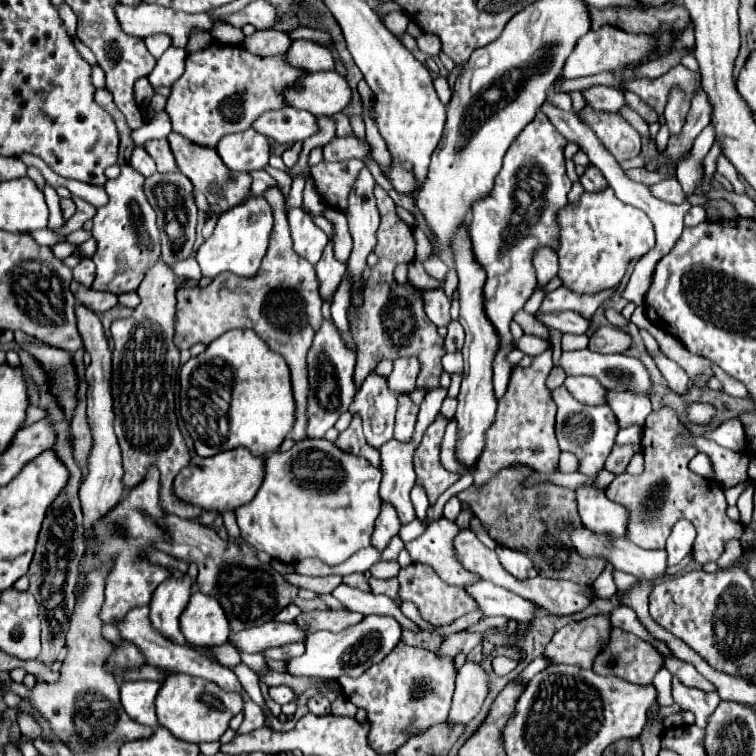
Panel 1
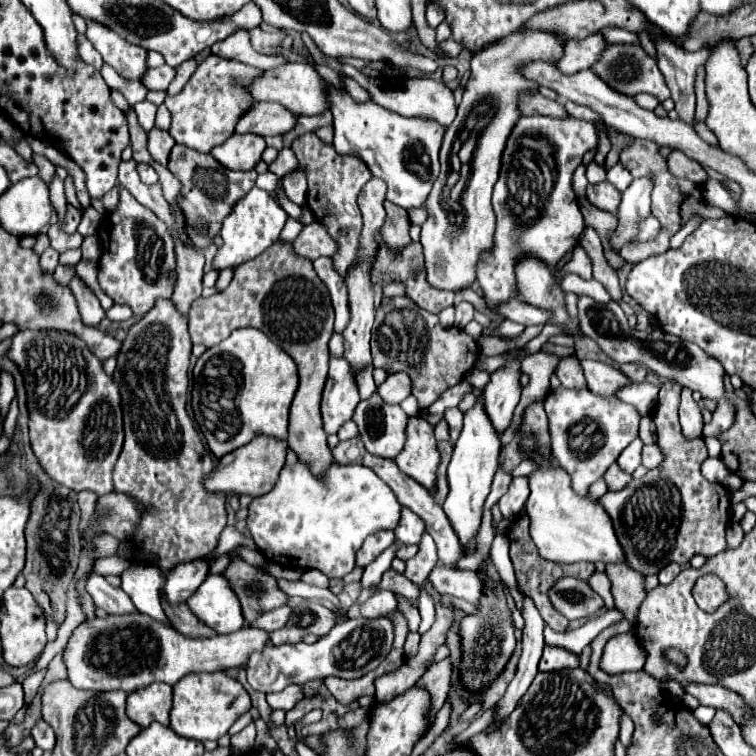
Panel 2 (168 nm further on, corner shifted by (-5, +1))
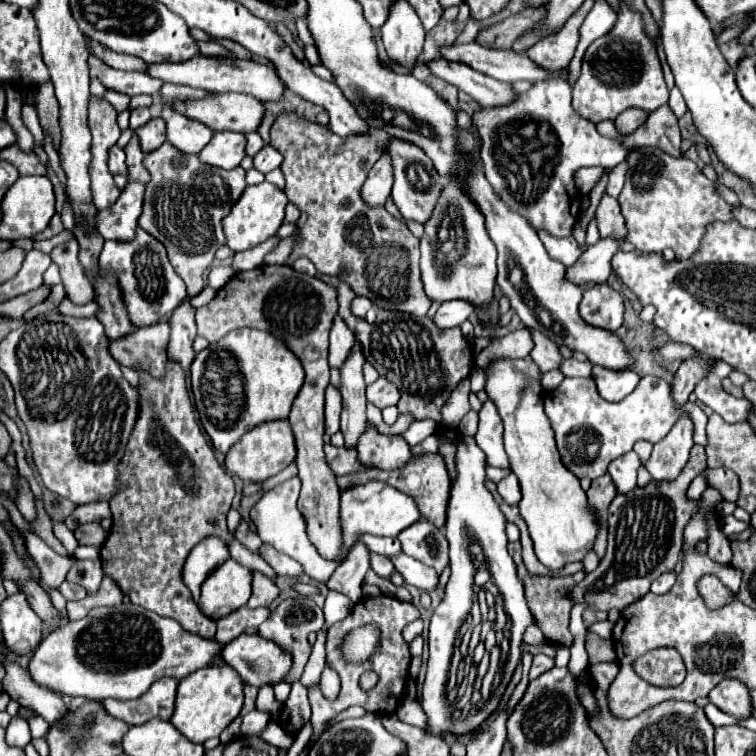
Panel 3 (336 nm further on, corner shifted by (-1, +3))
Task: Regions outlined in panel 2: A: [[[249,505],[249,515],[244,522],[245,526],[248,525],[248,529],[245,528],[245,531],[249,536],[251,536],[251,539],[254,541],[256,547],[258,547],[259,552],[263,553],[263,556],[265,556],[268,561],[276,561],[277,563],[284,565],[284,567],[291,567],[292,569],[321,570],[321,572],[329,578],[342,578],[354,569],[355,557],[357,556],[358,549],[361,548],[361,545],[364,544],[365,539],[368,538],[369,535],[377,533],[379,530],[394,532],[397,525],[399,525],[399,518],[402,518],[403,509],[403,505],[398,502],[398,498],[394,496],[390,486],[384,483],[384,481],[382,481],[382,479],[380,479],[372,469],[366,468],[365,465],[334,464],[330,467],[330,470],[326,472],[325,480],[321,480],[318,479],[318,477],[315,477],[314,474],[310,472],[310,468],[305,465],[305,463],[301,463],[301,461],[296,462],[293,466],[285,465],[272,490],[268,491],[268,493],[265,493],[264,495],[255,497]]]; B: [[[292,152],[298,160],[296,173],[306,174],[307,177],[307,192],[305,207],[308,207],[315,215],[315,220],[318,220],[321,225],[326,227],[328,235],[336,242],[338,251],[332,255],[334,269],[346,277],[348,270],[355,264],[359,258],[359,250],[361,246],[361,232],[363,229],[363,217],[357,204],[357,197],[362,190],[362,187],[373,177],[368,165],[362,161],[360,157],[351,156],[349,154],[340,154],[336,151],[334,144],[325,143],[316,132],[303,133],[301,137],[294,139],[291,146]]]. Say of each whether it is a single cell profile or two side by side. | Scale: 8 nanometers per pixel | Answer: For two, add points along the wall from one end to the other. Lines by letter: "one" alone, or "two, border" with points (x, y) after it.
A: one
B: one

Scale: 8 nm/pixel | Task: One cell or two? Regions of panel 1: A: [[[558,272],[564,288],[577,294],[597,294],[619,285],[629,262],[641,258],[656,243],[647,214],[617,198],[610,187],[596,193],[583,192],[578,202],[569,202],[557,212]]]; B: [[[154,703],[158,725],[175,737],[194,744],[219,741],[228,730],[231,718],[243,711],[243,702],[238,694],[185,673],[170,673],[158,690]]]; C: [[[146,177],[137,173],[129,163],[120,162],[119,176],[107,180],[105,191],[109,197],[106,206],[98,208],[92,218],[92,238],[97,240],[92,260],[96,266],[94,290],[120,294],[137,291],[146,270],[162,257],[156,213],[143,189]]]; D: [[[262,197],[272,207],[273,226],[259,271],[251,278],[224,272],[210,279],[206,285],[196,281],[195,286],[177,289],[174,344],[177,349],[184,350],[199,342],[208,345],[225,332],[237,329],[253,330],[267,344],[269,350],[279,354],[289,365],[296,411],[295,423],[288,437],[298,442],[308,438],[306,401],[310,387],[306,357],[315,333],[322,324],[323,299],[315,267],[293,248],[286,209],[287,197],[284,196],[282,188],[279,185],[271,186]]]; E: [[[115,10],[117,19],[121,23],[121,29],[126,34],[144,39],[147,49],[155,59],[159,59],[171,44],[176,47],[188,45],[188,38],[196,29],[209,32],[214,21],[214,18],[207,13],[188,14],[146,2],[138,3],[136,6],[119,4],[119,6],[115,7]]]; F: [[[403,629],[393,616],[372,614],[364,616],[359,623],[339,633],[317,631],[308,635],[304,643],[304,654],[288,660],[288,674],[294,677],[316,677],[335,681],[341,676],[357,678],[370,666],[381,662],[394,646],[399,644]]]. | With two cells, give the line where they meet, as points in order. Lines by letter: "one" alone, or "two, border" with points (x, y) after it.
A: one
B: one
C: one
D: one
E: two, border (143, 38), (151, 33), (163, 32), (170, 39), (171, 43)
F: one

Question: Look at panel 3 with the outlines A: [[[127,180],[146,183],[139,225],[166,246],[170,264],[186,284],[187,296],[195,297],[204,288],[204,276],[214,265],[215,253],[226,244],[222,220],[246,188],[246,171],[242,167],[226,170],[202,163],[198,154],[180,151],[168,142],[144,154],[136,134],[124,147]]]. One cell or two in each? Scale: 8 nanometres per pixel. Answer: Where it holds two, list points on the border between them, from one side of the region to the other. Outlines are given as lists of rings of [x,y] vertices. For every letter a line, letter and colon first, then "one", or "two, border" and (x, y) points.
A: two, border (145, 154), (143, 163), (150, 175), (147, 184)

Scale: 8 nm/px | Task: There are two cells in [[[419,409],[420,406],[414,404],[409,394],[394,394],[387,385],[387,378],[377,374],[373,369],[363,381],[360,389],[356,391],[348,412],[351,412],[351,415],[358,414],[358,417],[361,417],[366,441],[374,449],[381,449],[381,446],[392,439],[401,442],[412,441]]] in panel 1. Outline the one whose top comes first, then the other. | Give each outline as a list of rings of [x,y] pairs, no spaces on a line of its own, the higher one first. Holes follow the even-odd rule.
[[[373,369],[356,391],[348,412],[361,417],[366,441],[374,449],[381,449],[394,437],[397,407],[398,395],[390,390],[387,378]]]
[[[409,394],[398,395],[396,422],[393,429],[393,439],[401,442],[412,441],[420,406],[414,404]]]

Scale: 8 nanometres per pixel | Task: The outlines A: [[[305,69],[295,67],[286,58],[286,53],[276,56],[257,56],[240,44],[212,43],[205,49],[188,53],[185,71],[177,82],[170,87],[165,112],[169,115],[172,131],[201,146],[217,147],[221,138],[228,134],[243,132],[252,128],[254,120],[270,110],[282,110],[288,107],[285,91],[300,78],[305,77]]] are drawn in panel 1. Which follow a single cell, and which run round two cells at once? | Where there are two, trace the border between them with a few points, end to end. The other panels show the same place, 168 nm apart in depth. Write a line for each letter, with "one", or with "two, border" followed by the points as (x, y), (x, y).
A: one

